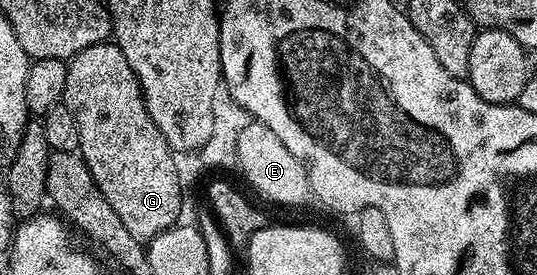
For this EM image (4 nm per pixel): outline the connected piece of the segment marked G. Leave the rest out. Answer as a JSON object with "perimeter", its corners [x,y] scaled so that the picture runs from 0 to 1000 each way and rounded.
{"perimeter":[[[212,149],[173,160],[125,225],[115,382],[125,385],[143,436],[147,560],[171,629],[181,684],[203,727],[205,753],[218,771],[233,829],[264,884],[274,887],[296,847],[328,818],[337,793],[345,691],[331,662],[324,556],[270,393],[259,280],[248,262],[248,247],[240,247],[240,218],[233,218],[225,175]]]}

